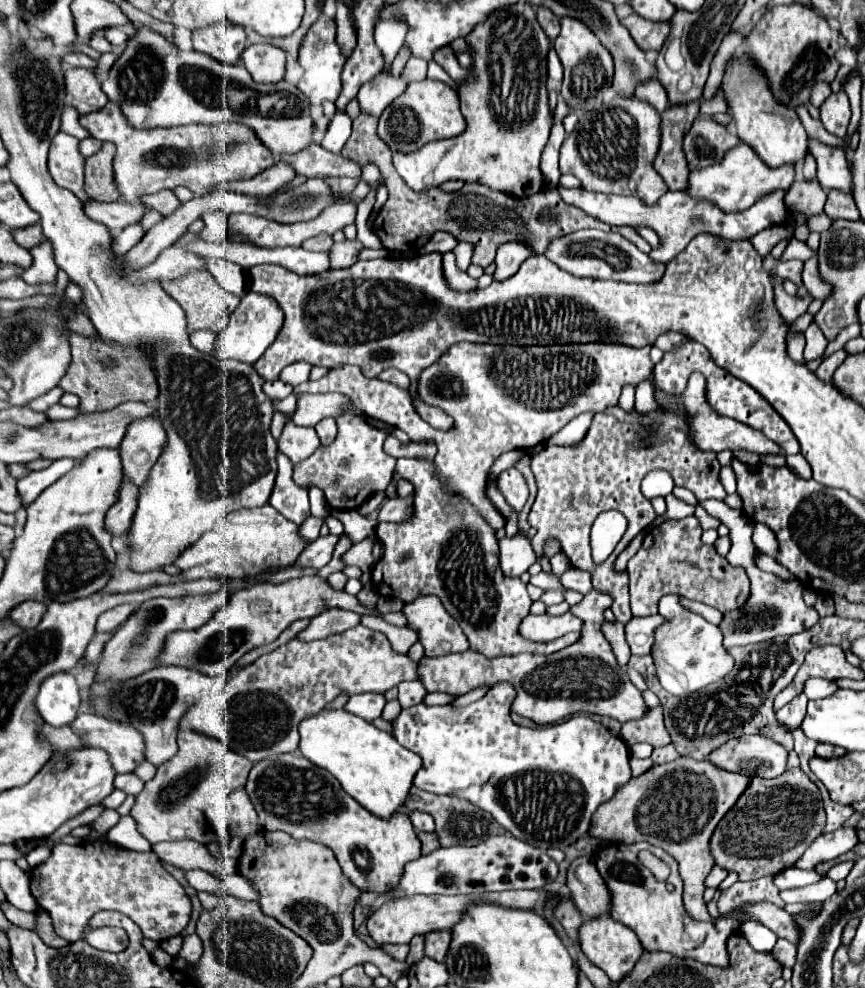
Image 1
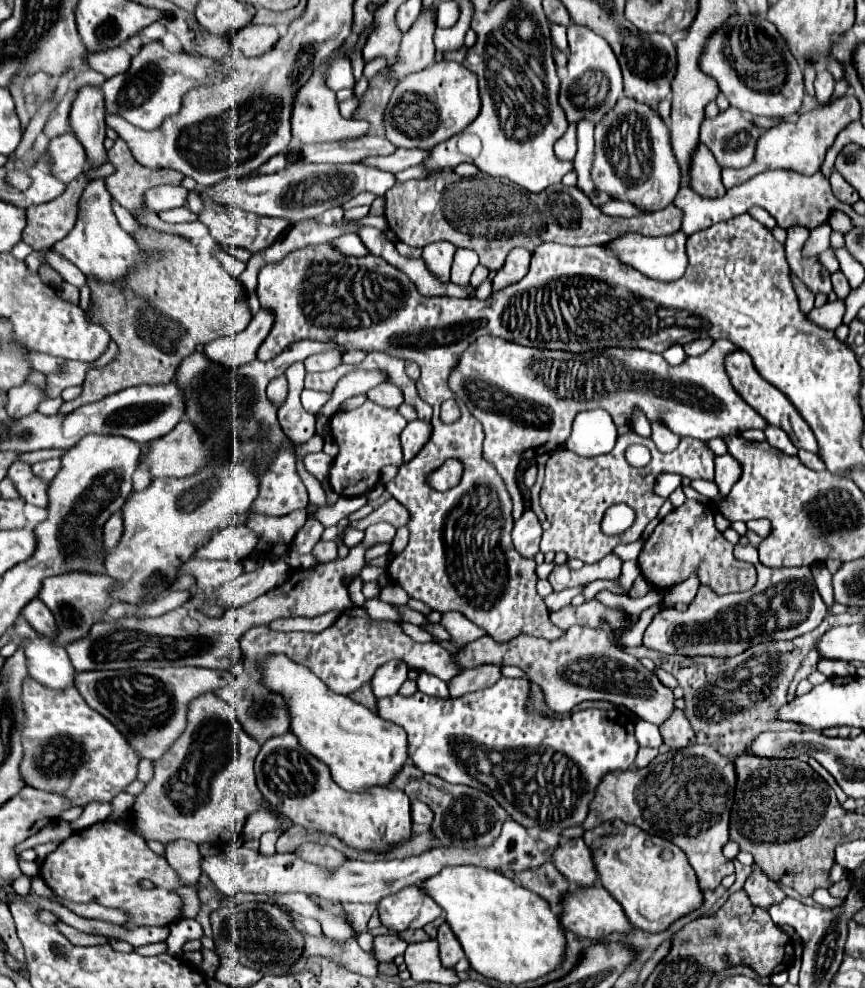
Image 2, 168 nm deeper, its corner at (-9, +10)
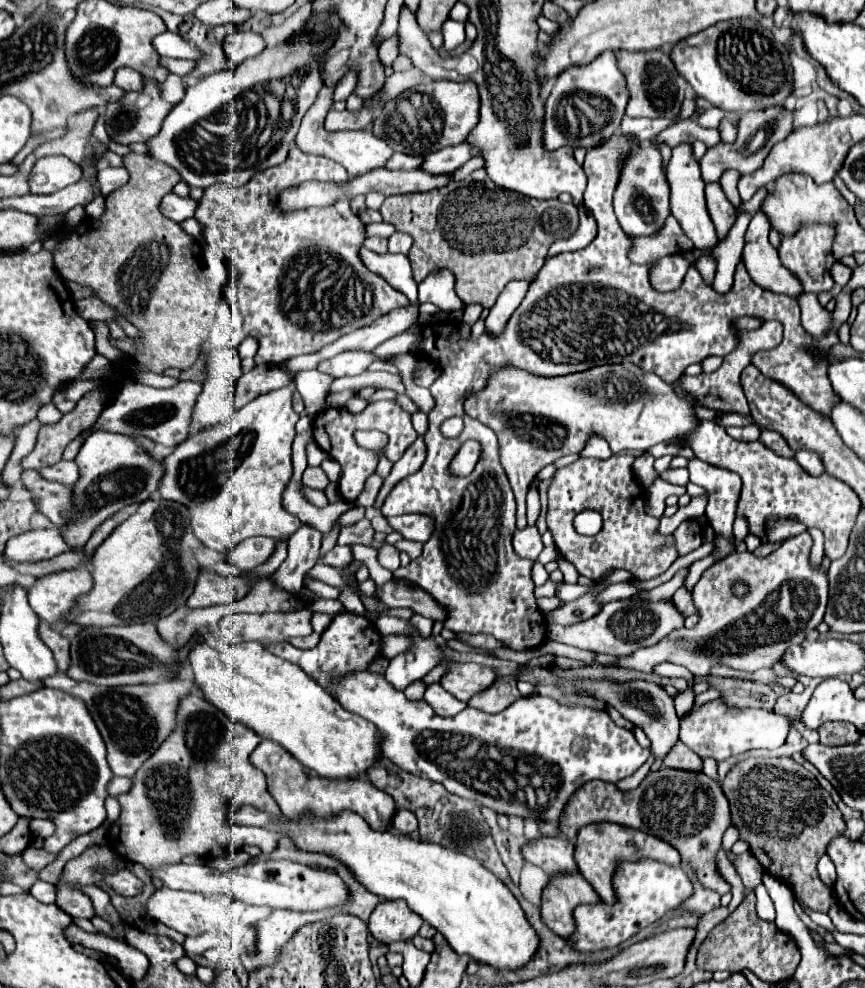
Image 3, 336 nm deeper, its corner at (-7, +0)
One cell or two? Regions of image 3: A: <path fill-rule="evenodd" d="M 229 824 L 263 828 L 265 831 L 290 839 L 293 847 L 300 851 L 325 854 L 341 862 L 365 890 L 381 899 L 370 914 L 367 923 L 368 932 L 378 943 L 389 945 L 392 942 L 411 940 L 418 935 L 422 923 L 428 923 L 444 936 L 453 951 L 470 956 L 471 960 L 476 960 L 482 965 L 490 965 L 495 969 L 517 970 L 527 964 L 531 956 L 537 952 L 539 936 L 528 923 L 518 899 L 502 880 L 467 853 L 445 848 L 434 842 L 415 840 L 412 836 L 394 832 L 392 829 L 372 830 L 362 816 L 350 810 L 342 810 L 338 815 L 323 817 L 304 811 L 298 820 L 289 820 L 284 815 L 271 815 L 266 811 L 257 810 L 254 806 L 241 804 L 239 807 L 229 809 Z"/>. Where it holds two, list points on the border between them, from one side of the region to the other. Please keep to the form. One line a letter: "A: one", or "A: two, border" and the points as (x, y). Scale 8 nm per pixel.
A: two, border (381, 899), (401, 899), (424, 922)

